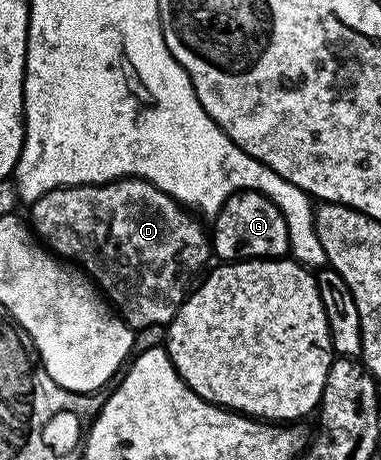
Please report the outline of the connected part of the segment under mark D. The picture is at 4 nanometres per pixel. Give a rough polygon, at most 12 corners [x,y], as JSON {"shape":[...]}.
{"shape":[[144,179],[55,187],[32,232],[132,329],[170,324],[213,255]]}

